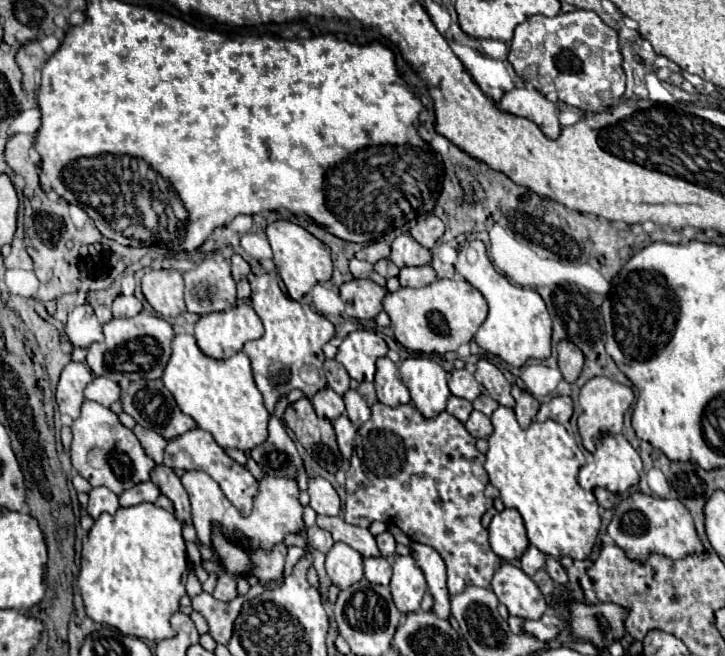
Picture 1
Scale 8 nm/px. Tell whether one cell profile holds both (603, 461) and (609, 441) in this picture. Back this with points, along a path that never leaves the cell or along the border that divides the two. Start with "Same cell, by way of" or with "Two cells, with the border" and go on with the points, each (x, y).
Same cell, by way of (606, 450)

